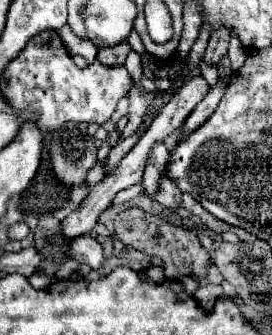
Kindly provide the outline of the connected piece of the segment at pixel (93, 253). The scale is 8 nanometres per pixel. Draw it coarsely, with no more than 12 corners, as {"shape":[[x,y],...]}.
{"shape":[[87,235],[73,239],[69,255],[91,269],[105,261],[101,243]]}

